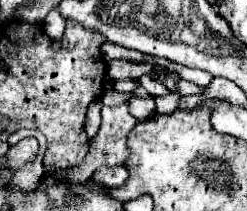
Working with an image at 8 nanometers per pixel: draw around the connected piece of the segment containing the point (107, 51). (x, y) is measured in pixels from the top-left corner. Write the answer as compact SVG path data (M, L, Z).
M109 41L101 46L100 51L102 58L104 58L105 61L109 61L111 59L123 59L141 62L143 59L150 58L148 55L137 50L126 49Z

